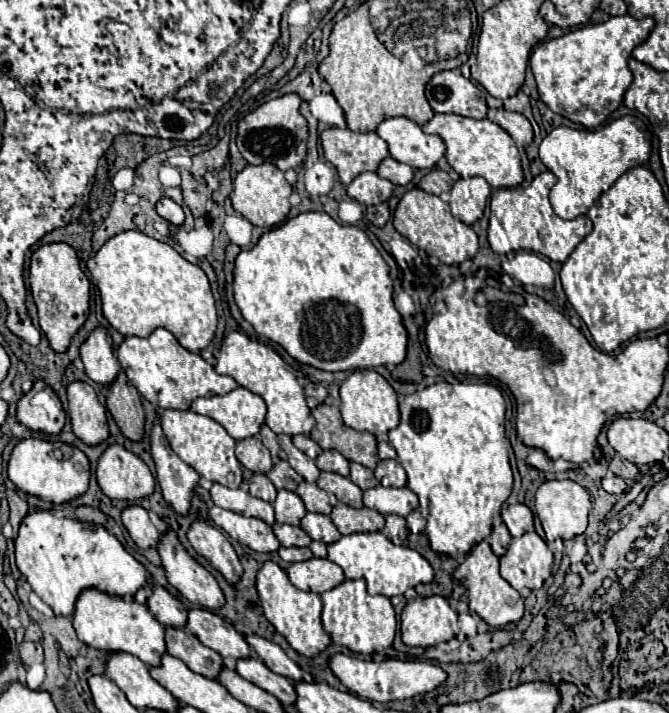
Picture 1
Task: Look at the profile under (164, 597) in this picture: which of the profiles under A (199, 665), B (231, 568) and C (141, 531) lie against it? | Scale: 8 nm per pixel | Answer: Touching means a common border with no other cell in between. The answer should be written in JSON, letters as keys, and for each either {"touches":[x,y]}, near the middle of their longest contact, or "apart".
{"A":{"touches":[176,628]},"B":"apart","C":"apart"}

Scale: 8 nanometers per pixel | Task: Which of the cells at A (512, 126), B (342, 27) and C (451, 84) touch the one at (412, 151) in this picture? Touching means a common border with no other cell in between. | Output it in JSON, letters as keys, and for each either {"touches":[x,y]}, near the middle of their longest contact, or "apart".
{"A":"apart","B":{"touches":[399,116]},"C":"apart"}

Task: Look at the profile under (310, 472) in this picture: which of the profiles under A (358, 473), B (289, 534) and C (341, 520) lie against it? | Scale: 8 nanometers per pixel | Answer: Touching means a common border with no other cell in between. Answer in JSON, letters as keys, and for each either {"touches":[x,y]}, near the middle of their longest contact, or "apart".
{"A":"apart","B":"apart","C":"apart"}

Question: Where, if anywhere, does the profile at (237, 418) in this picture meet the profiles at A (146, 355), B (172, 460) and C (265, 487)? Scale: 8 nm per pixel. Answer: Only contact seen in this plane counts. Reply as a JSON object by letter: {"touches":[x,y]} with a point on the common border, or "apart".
{"A":{"touches":[211,396]},"B":"apart","C":"apart"}

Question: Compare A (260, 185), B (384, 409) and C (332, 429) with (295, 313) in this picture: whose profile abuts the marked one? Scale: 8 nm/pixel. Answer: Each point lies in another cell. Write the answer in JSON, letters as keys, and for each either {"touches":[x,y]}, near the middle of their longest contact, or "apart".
{"A":{"touches":[279,224]},"B":{"touches":[362,369]},"C":"apart"}

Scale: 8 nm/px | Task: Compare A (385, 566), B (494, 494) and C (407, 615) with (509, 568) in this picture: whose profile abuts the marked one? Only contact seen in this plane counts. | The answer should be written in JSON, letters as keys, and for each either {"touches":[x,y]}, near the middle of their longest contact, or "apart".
{"A":"apart","B":"apart","C":"apart"}

